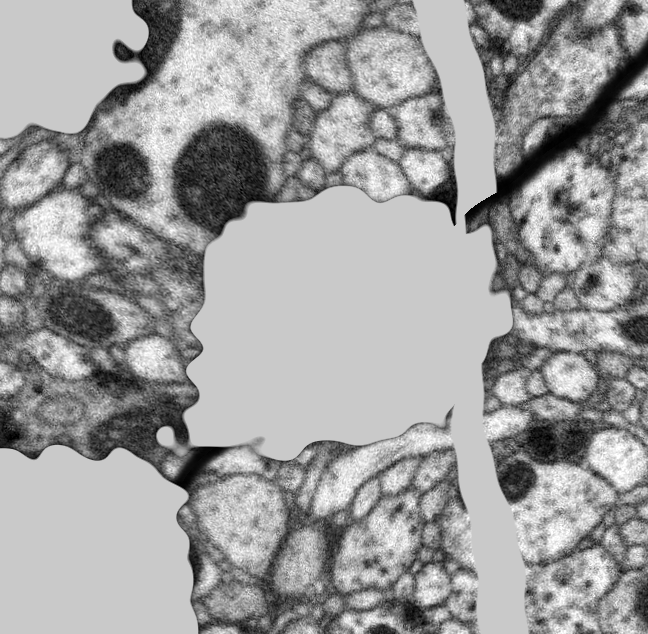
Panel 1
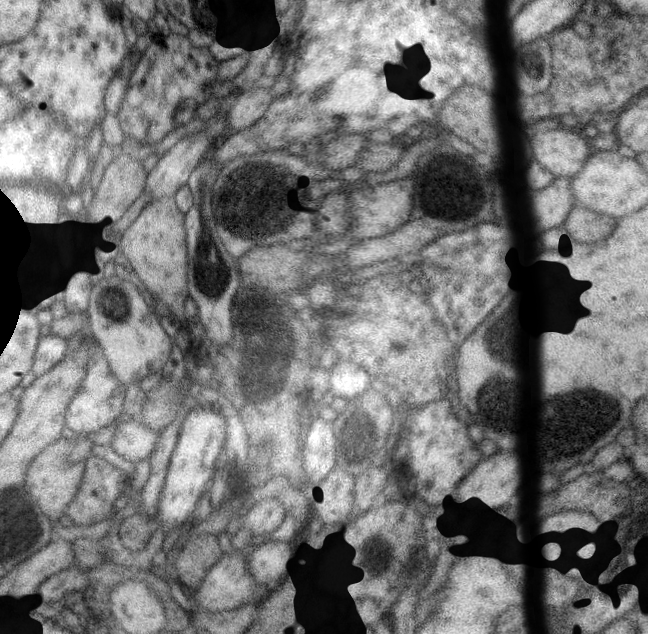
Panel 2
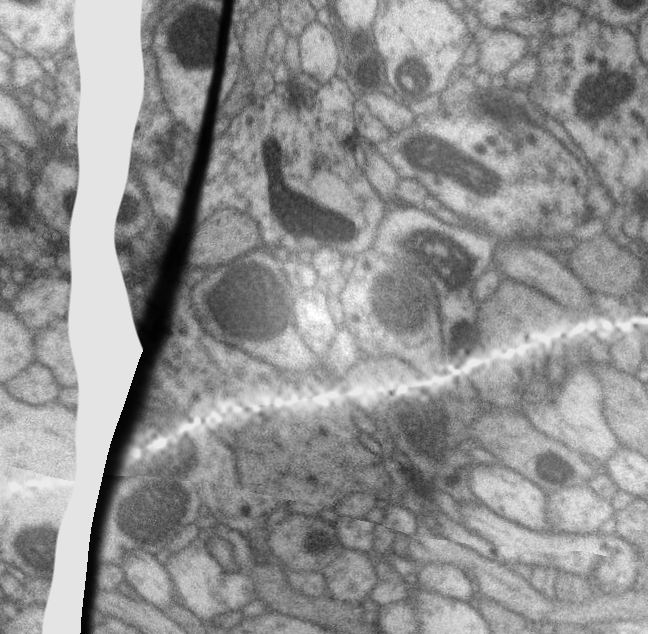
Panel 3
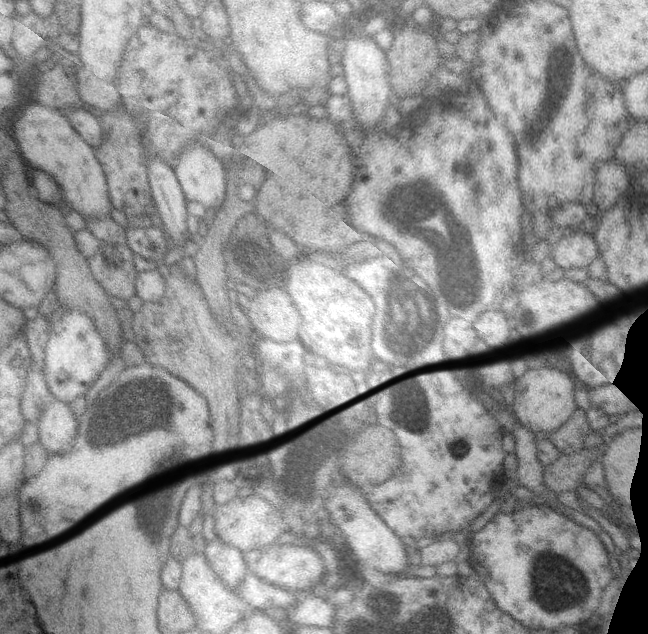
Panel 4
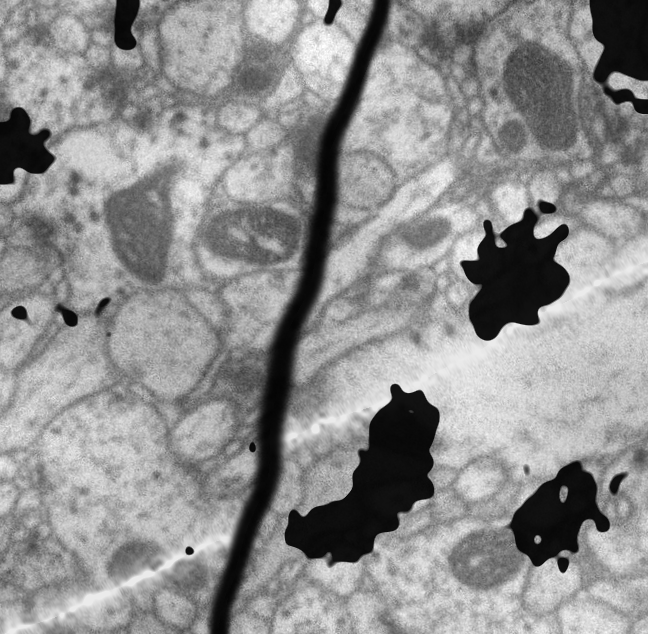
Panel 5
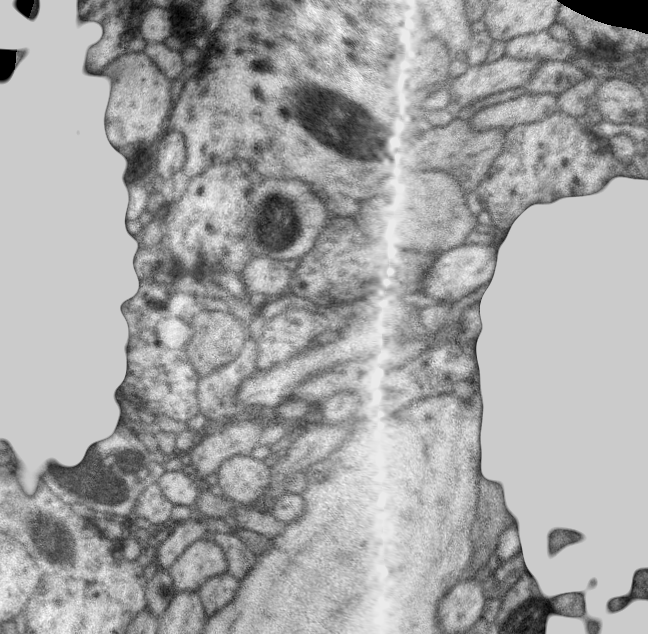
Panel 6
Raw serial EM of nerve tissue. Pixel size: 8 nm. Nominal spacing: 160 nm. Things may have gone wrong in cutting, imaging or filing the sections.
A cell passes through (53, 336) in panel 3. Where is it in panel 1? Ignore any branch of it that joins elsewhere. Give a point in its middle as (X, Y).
(346, 127)

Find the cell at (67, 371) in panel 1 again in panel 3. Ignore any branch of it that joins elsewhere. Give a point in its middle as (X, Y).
(354, 527)

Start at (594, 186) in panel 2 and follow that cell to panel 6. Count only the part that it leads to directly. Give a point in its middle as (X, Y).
(178, 630)

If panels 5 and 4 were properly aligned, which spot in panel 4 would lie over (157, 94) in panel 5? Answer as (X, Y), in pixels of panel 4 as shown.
(532, 274)

